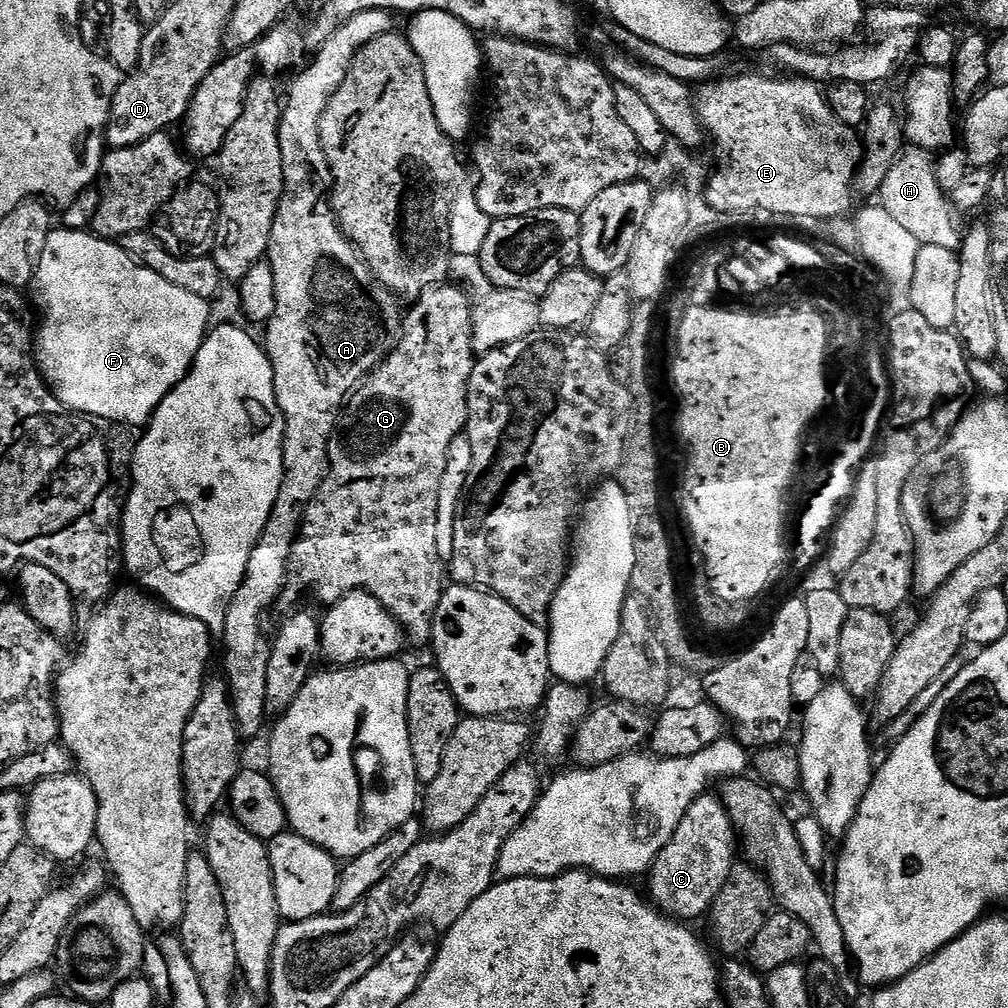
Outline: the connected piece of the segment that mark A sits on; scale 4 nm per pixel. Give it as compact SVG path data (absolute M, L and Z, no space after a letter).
M387 8L362 10L354 14L345 24L340 24L315 49L314 55L291 77L292 85L282 100L280 110L280 129L278 146L282 150L282 170L284 171L284 193L274 218L274 230L270 234L270 246L266 257L274 270L274 290L276 305L274 314L268 319L268 344L266 351L272 364L274 390L280 413L284 416L284 477L278 490L278 498L270 510L270 518L250 554L246 574L236 593L230 598L226 610L224 639L223 679L228 682L228 692L232 696L232 709L236 719L236 729L245 741L252 740L264 728L264 719L270 716L266 698L266 669L270 663L272 642L269 633L264 633L264 615L272 607L284 588L284 579L290 576L292 546L298 538L304 509L312 500L316 490L323 482L328 464L328 443L334 425L345 407L346 401L356 391L361 380L374 371L391 354L400 341L402 331L401 301L370 270L370 266L355 244L344 235L336 215L332 212L330 185L332 171L322 150L320 123L330 98L338 94L338 86L346 82L354 58L374 38L397 31L397 17Z

